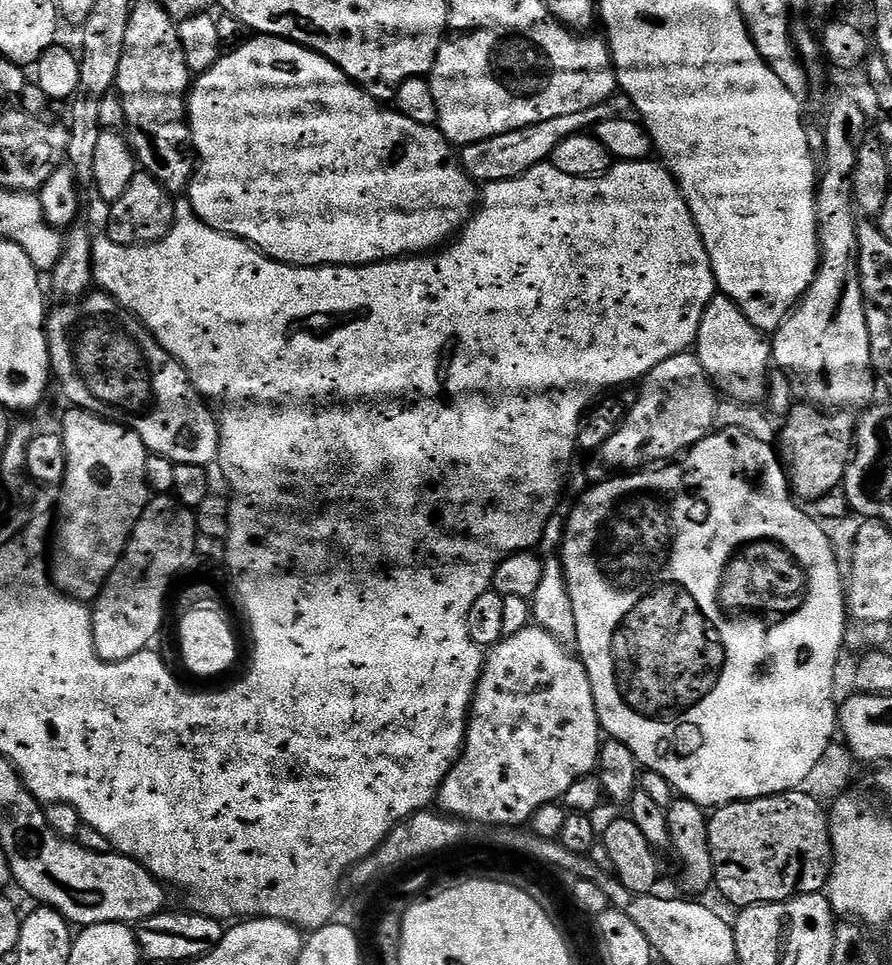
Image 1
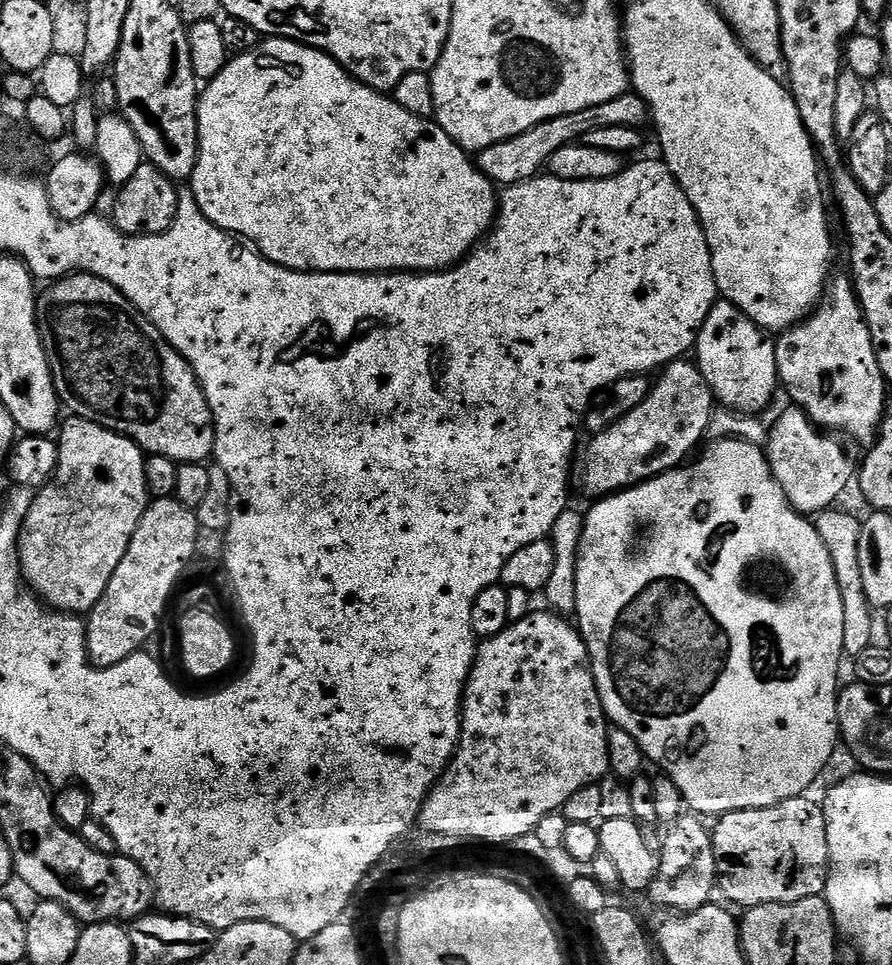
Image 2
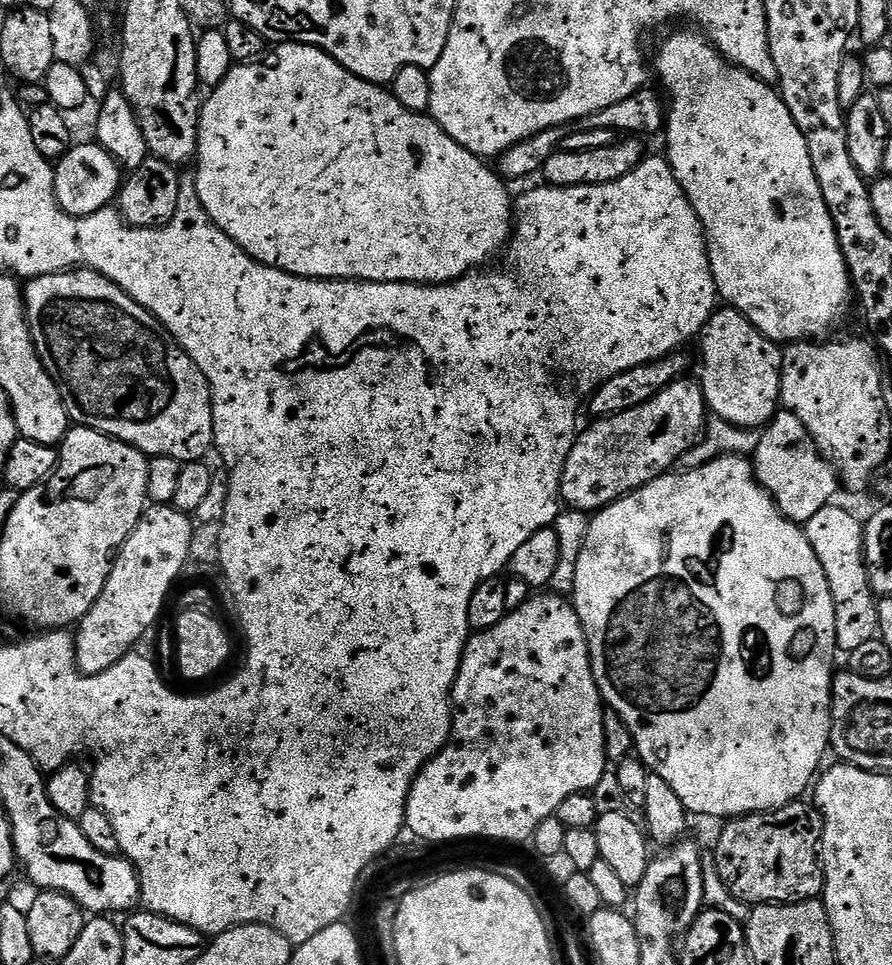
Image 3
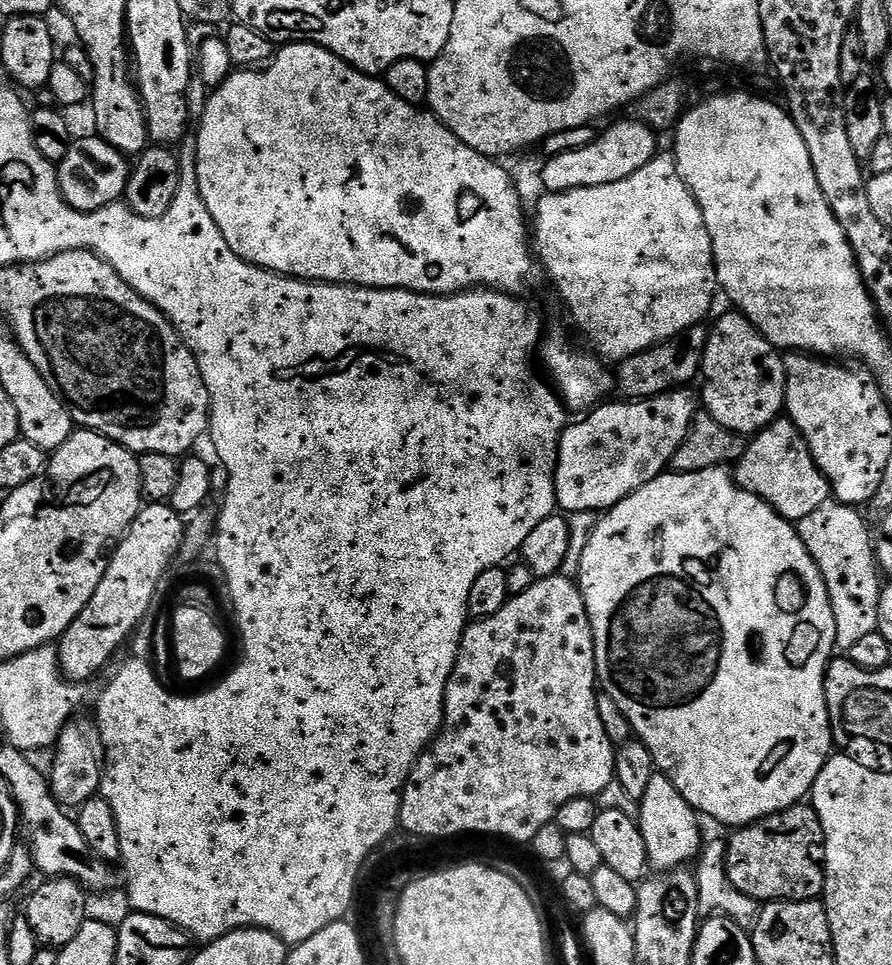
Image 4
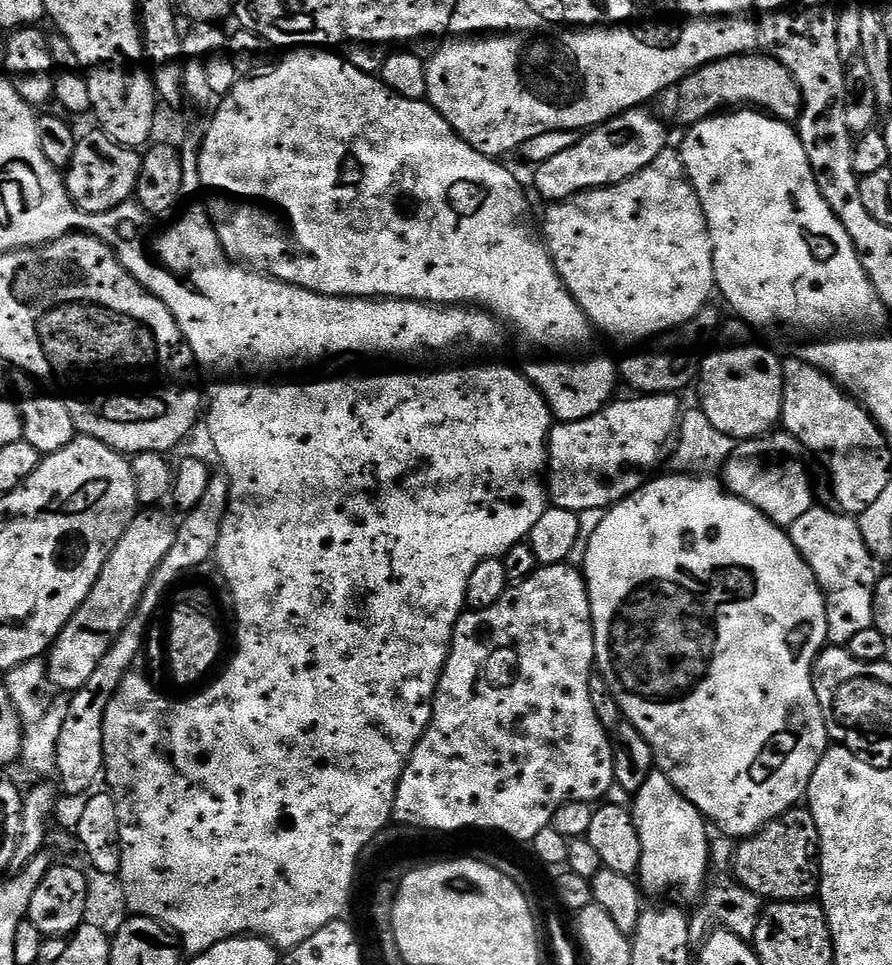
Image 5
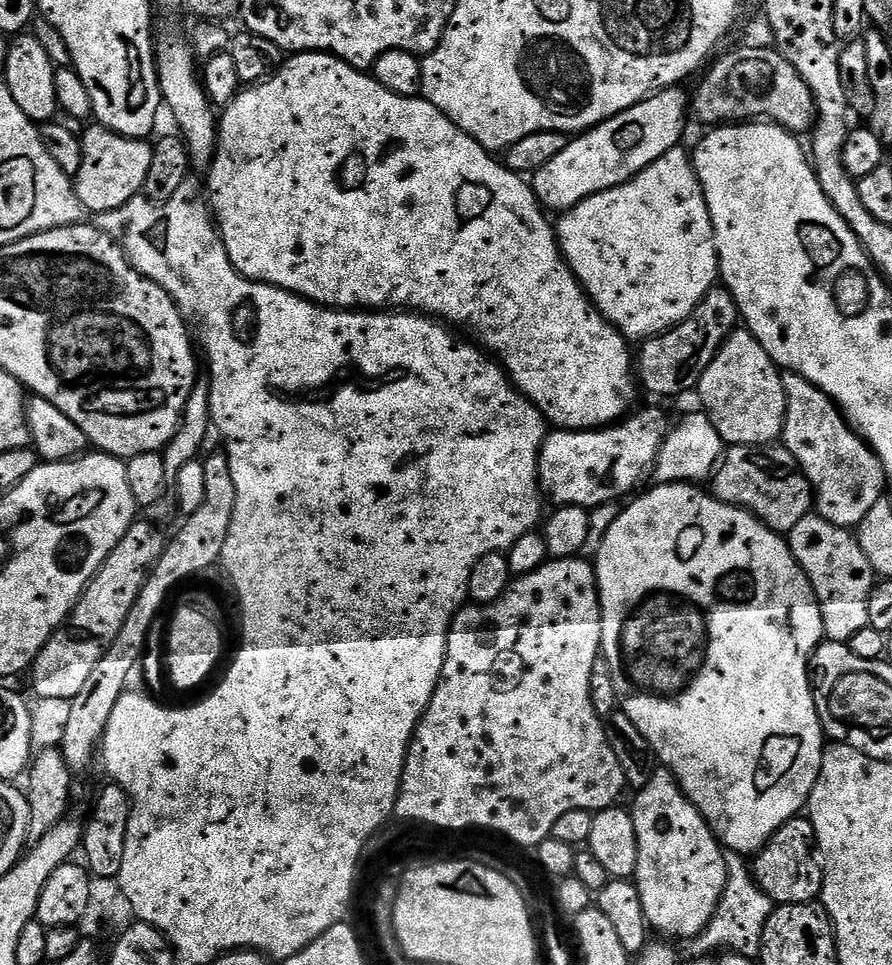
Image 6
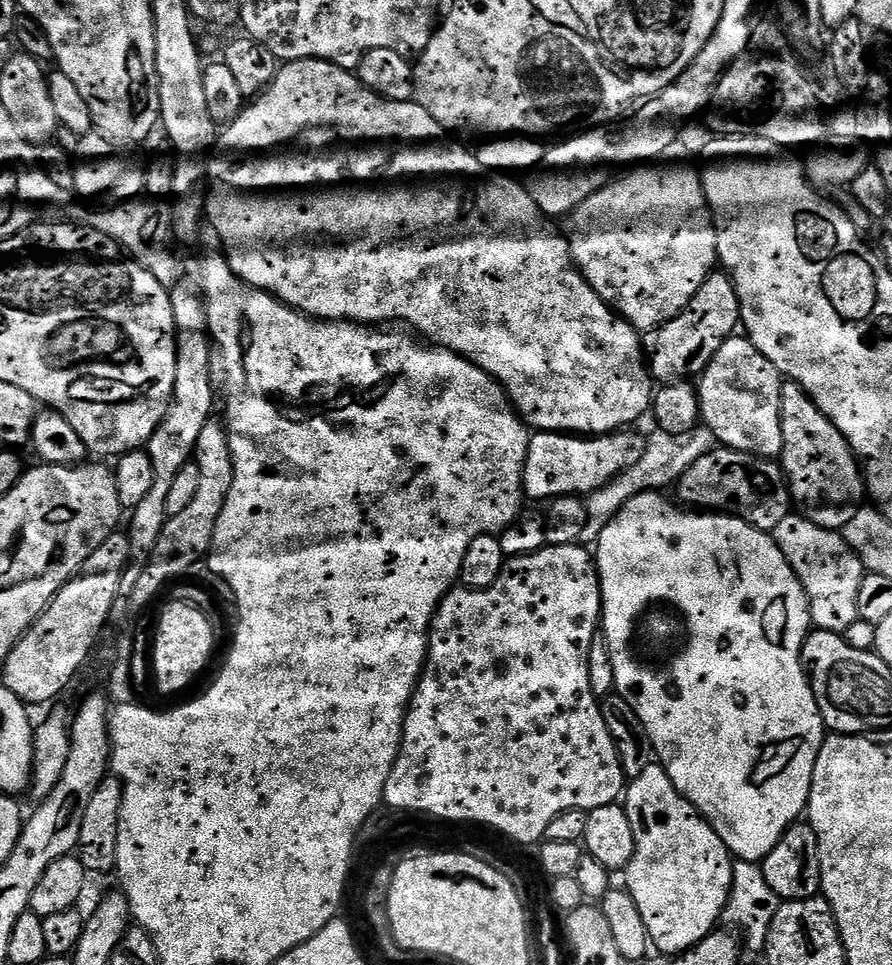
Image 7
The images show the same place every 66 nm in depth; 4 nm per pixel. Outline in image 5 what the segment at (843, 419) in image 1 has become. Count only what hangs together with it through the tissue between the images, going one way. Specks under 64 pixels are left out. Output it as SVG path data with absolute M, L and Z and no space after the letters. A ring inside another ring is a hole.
M773 430L737 443L735 451L722 469L722 483L732 495L742 498L778 527L786 530L817 503L812 493L812 476L804 460L806 456L800 443L790 433Z

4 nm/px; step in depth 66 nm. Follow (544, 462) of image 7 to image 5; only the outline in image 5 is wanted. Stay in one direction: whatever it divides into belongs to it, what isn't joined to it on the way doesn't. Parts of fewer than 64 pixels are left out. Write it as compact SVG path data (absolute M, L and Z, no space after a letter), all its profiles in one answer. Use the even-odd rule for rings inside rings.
M640 394L632 398L636 400L620 399L613 399L602 411L590 418L569 424L560 422L553 427L548 436L546 487L551 503L555 507L581 513L599 508L607 510L612 505L619 504L627 496L634 494L657 471L655 468L659 466L664 451L668 448L668 452L670 445L677 439L682 415L679 395Z

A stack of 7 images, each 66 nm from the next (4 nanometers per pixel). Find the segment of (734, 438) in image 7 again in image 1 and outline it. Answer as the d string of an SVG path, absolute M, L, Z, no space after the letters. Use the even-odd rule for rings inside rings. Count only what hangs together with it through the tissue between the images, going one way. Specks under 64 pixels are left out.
M717 294L708 304L700 333L696 336L694 352L700 357L700 364L708 379L725 397L735 401L756 402L760 395L765 395L769 387L772 345L769 337L754 327L728 296Z

